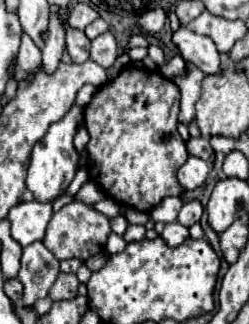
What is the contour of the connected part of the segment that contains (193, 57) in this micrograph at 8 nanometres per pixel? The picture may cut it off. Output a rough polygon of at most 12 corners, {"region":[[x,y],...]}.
{"region":[[187,27],[171,41],[203,73],[219,73],[219,51],[209,37]]}

